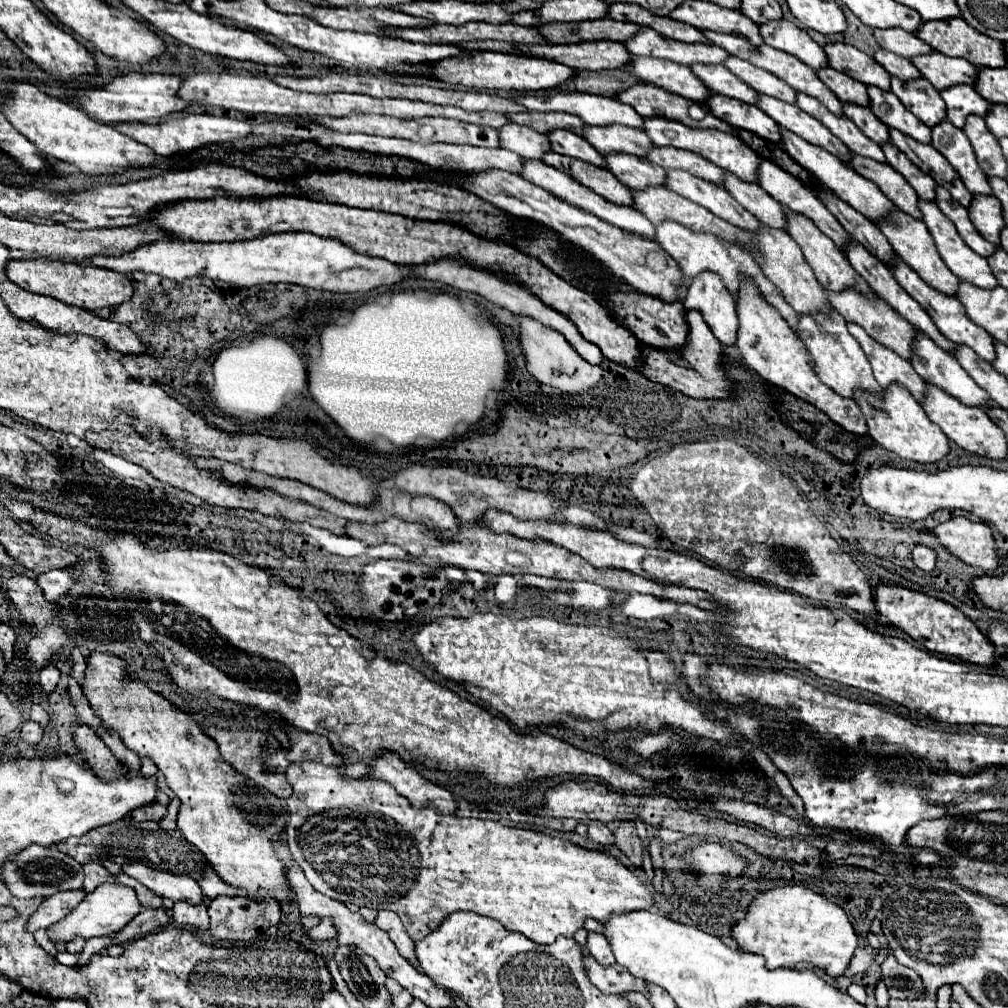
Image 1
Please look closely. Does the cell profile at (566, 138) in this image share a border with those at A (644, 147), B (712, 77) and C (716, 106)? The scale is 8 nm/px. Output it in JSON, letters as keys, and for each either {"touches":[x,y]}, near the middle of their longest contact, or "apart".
{"A":{"touches":[592,145]},"B":"apart","C":"apart"}

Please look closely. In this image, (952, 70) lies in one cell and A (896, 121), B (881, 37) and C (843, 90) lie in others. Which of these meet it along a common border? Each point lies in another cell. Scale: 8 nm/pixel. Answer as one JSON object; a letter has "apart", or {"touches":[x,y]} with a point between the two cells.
{"A":"apart","B":{"touches":[922,54]},"C":"apart"}

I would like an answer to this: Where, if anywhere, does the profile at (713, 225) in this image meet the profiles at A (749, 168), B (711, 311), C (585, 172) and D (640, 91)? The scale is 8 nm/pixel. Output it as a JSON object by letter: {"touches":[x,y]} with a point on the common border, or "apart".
{"A":"apart","B":"apart","C":{"touches":[632,198]},"D":"apart"}

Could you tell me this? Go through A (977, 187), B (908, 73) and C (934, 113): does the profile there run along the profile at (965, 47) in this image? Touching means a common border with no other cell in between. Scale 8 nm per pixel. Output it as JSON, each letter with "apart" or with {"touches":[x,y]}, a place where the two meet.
{"A":"apart","B":"apart","C":"apart"}

